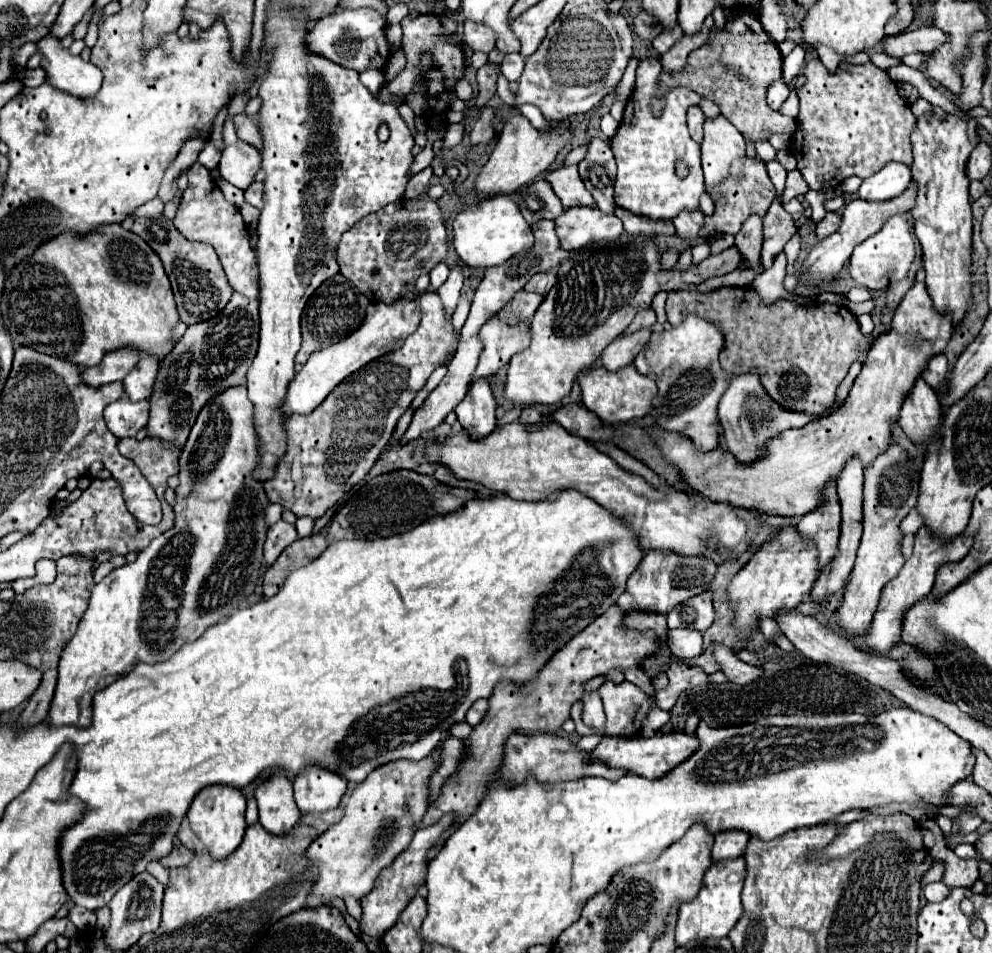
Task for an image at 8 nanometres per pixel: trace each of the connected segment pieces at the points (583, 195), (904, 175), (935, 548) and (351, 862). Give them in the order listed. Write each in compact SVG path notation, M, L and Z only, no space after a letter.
M575 165L561 167L557 171L545 173L543 179L549 181L551 189L555 191L555 195L559 197L559 201L565 209L575 207L575 205L579 205L579 207L595 205L595 199L591 197L591 193L585 189L583 181L579 179L579 173L577 173Z
M887 163L879 173L867 177L861 183L859 197L869 201L887 201L903 193L911 183L911 169L903 163Z
M921 527L917 531L915 549L913 549L911 559L905 561L905 565L899 571L899 575L895 579L891 579L889 585L881 593L881 601L879 601L877 613L873 617L869 635L867 635L867 645L869 645L871 653L885 655L885 653L891 651L891 647L901 639L901 617L903 617L903 613L915 601L919 601L919 599L923 599L923 597L927 597L931 593L939 567L945 565L945 563L959 561L967 553L967 549L971 549L971 541L967 541L965 535L955 537L955 541L951 541L951 545L939 545L939 541L935 541L935 537L931 537L931 533L927 533L927 529Z
M427 755L423 761L391 761L391 765L381 765L379 769L371 771L365 781L361 781L345 807L345 817L329 827L325 833L321 833L309 847L307 857L315 861L319 867L319 881L313 885L307 905L305 907L319 907L325 905L327 899L345 895L353 895L355 899L363 899L375 885L381 869L389 867L393 859L407 849L411 843L411 837L415 833L415 823L421 821L421 817L427 811L427 777L431 777L431 757Z

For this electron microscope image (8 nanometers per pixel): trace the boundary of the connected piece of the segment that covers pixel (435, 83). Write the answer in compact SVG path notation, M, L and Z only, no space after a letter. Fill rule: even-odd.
M427 13L427 15L417 15L417 17L410 17L407 15L403 21L401 21L401 27L403 27L403 43L401 43L401 51L405 53L405 59L407 59L407 65L405 69L393 77L387 85L383 85L379 89L379 95L377 95L377 101L383 101L383 103L393 103L395 107L399 107L405 103L407 95L413 91L413 87L417 83L423 83L425 85L425 93L427 93L427 109L423 111L423 119L427 123L427 127L431 129L437 129L441 125L445 125L445 119L443 115L451 109L451 103L457 99L457 93L455 93L455 85L457 81L461 81L465 77L465 67L467 67L467 61L465 61L465 41L461 39L455 39L455 37L447 37L443 39L443 29L441 29L441 23L435 15ZM423 55L431 55L431 65L429 67L423 67L421 65L421 57Z

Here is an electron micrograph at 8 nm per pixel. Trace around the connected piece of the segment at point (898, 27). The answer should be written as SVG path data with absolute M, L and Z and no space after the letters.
M899 3L899 9L895 13L895 17L891 17L891 21L885 25L887 35L899 35L905 33L913 23L913 9L909 3Z

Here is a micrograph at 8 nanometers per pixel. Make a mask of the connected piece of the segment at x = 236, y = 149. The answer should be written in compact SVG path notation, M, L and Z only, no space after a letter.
M243 141L229 145L219 161L221 177L243 191L255 181L259 169L261 169L259 151Z

